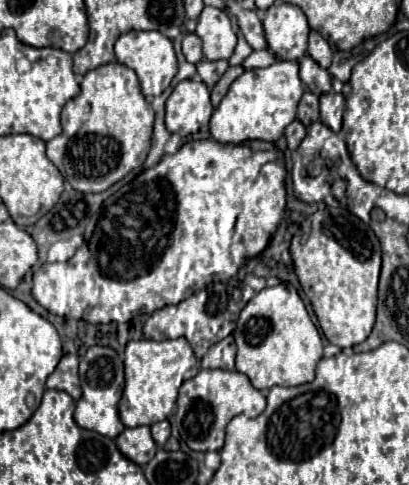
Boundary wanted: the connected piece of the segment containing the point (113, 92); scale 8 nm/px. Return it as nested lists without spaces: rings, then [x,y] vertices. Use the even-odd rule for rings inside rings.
[[[105,63],[97,69],[87,71],[81,81],[81,93],[65,103],[65,107],[61,111],[63,131],[55,139],[47,141],[47,157],[53,161],[53,165],[61,171],[63,179],[73,189],[77,189],[81,193],[105,191],[113,183],[121,181],[129,171],[143,165],[143,161],[151,149],[153,121],[155,121],[153,107],[145,101],[135,71],[121,63]]]

